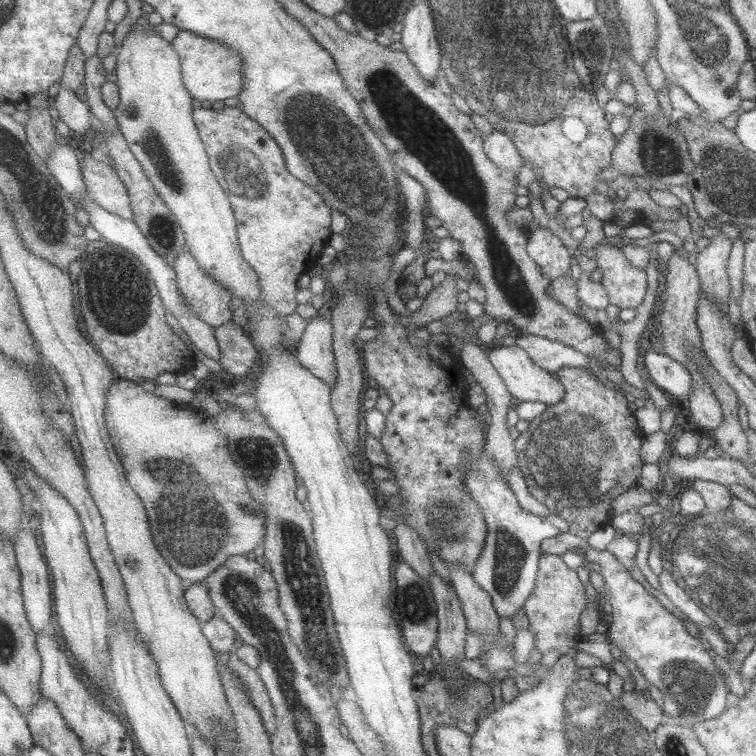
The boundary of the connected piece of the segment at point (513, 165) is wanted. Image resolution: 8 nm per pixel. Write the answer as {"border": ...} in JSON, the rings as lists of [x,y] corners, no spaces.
{"border":[[[494,129],[484,137],[485,152],[487,156],[503,170],[512,170],[518,173],[524,167],[513,141],[508,134]]]}

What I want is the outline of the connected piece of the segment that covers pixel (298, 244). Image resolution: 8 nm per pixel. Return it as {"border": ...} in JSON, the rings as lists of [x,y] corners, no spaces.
{"border":[[[225,106],[220,111],[199,107],[194,110],[194,119],[209,153],[213,172],[232,200],[238,222],[241,254],[259,274],[263,304],[284,317],[297,313],[297,280],[299,276],[311,272],[318,266],[323,249],[329,245],[333,234],[333,209],[312,185],[305,184],[305,181],[299,180],[289,172],[284,149],[277,144],[267,128],[253,120],[253,117],[240,106]]]}

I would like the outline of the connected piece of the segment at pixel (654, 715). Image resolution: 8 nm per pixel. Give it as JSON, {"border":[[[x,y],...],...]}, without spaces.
{"border":[[[622,692],[619,702],[625,711],[649,734],[661,725],[663,709],[644,692]]]}

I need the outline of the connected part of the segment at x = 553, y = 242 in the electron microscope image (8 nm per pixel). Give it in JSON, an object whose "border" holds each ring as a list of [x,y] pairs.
{"border":[[[537,227],[534,232],[529,236],[529,242],[527,242],[527,255],[533,260],[533,263],[537,265],[541,275],[549,278],[549,281],[556,283],[559,277],[570,273],[570,256],[567,253],[566,248],[561,241],[554,236],[548,229]]]}

